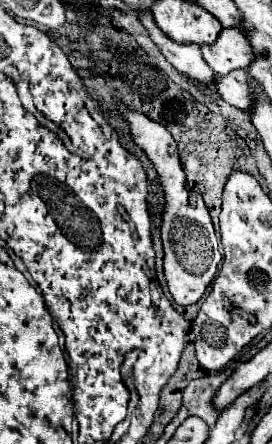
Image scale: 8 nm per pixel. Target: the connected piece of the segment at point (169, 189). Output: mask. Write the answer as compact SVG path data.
M116 104L116 112L120 118L128 124L130 136L136 142L138 148L142 148L148 156L148 160L154 164L160 180L160 188L164 190L164 212L162 212L162 244L164 244L164 276L168 282L168 290L176 304L190 306L196 304L202 294L206 292L208 284L214 280L218 262L220 262L220 250L218 240L214 234L214 226L208 214L208 208L200 194L188 190L186 186L186 174L180 166L176 142L172 134L158 122L150 120L146 114L140 114L138 110L128 110L124 104Z

